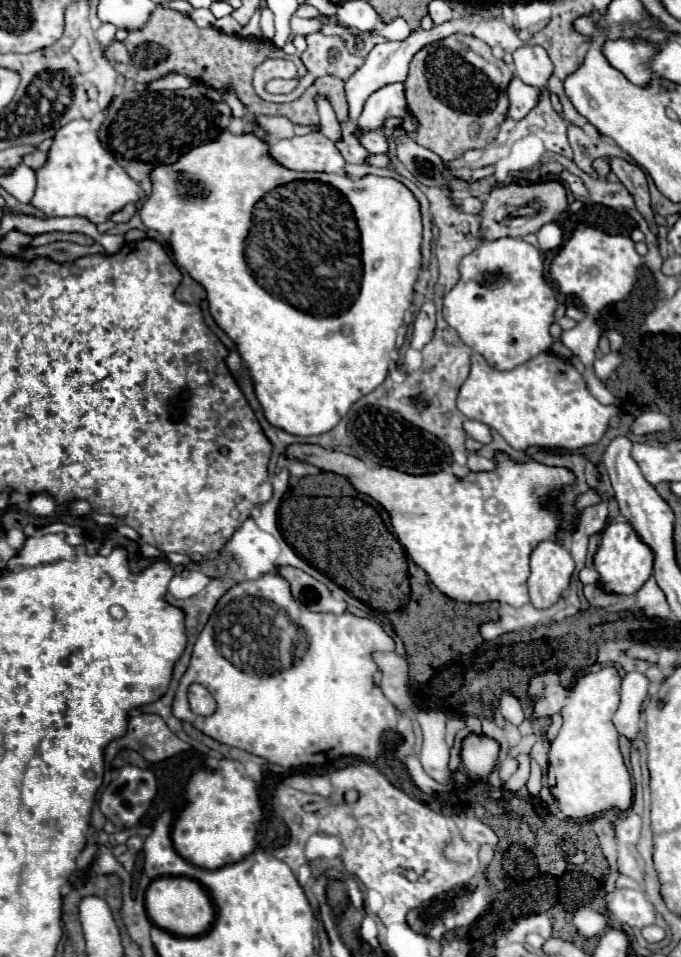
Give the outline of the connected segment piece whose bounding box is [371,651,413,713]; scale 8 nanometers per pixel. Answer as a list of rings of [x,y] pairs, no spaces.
[[[375,651],[371,653],[373,661],[377,663],[379,671],[381,671],[381,691],[385,693],[385,697],[399,707],[401,711],[409,711],[413,713],[413,699],[411,693],[407,689],[407,661],[409,657],[405,655],[405,659],[401,659],[395,653],[385,653],[385,651]]]

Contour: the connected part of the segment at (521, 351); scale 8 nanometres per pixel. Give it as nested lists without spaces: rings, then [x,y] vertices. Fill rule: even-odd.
[[[503,237],[497,241],[485,241],[463,257],[459,263],[459,281],[443,299],[443,319],[459,333],[461,341],[475,353],[483,355],[493,369],[507,371],[523,365],[537,353],[551,349],[553,337],[549,327],[555,321],[557,303],[557,293],[545,279],[543,253],[519,237]]]

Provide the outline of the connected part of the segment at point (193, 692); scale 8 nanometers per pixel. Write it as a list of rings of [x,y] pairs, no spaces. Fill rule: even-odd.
[[[191,685],[189,687],[189,705],[191,705],[193,713],[203,715],[203,717],[211,715],[215,711],[215,707],[217,707],[211,693],[201,685]]]

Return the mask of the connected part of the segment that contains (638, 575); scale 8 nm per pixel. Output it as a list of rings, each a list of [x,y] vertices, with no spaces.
[[[613,521],[607,525],[607,529],[601,533],[601,543],[597,553],[593,555],[593,567],[599,573],[597,585],[607,595],[635,595],[643,583],[651,577],[653,571],[653,553],[647,545],[639,541],[635,531],[631,531],[631,525],[625,521]]]

